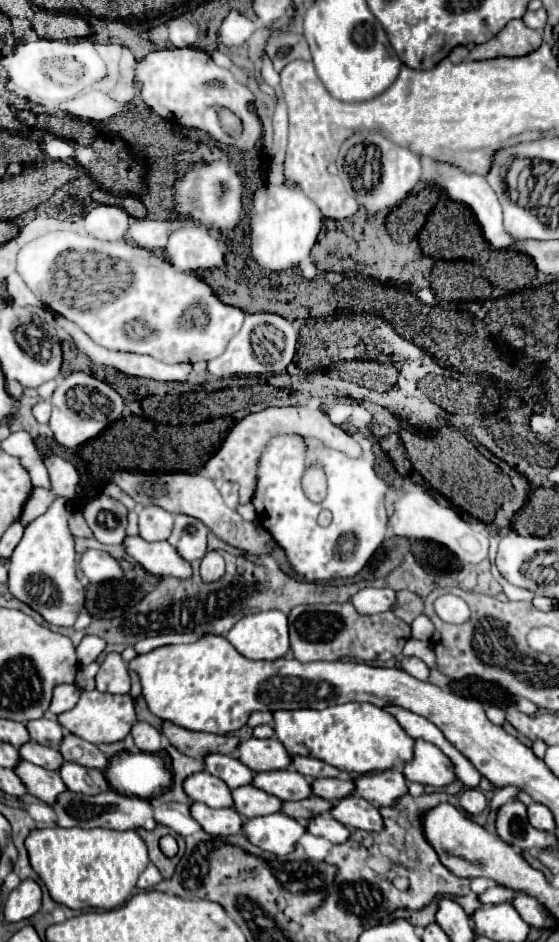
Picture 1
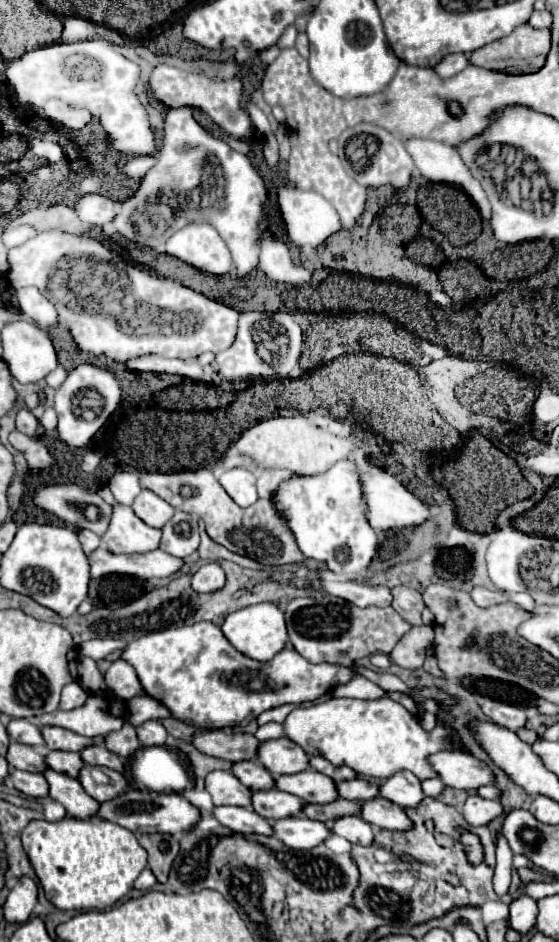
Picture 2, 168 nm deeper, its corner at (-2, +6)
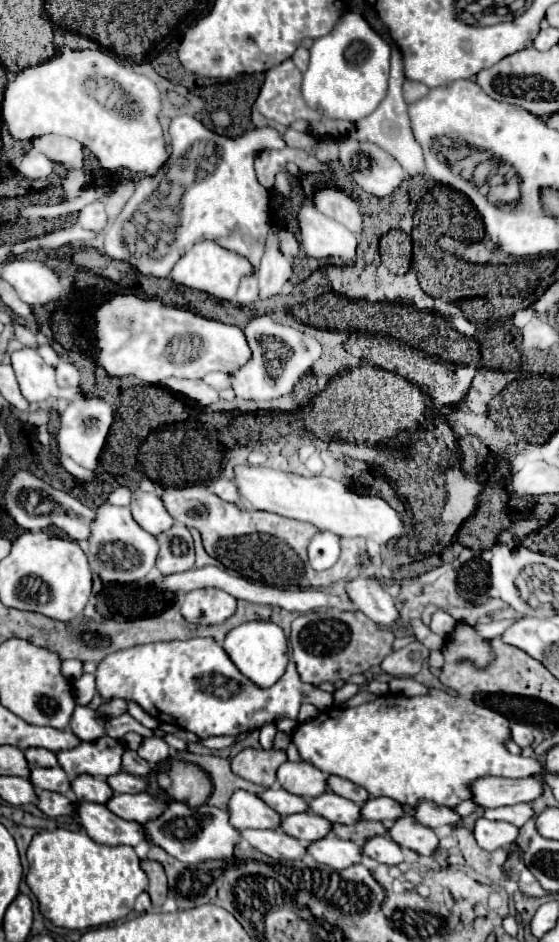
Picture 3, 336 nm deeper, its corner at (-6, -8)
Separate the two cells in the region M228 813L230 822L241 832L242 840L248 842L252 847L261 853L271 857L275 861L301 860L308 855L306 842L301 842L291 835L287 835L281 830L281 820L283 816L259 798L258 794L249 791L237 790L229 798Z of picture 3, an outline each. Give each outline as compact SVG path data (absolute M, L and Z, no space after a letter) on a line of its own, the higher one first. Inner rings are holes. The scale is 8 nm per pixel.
M237 790L229 798L228 813L233 827L240 832L245 829L281 828L283 816L259 798L258 794L249 791Z
M280 828L277 830L245 829L241 835L242 840L275 861L296 861L308 855L306 842L287 835Z

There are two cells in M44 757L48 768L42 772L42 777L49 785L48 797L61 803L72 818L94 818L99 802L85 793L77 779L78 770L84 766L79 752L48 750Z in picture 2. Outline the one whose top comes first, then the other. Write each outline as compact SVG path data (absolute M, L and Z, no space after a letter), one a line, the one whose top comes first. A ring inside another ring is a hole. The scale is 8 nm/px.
M48 750L45 751L44 757L48 768L73 778L78 777L78 770L84 766L79 752Z
M50 768L42 772L42 777L49 785L48 797L61 803L72 818L87 820L97 814L99 802L85 793L77 778L58 773Z

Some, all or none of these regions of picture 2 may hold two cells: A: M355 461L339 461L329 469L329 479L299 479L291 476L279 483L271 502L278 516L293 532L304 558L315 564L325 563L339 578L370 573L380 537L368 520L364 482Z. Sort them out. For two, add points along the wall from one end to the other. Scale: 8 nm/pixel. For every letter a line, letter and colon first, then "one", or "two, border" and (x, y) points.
A: one

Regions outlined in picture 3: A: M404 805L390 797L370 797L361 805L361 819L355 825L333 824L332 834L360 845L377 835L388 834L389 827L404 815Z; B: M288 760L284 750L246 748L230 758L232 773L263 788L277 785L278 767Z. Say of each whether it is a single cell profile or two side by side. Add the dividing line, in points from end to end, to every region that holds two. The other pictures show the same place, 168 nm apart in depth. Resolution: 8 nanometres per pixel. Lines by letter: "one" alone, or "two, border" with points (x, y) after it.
A: two, border (362, 818), (378, 820), (388, 827)
B: one

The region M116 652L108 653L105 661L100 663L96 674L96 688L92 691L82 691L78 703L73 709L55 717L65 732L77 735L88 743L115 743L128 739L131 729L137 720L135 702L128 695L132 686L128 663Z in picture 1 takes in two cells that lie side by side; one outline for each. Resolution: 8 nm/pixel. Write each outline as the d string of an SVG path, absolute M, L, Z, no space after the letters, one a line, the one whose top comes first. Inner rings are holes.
M116 652L108 653L105 661L100 663L100 669L96 674L96 689L104 693L126 695L130 693L132 680L128 663Z
M93 689L82 691L78 703L73 709L55 717L65 732L77 735L88 743L100 745L101 743L115 743L128 739L131 729L137 720L135 702L128 694L118 695L104 693Z

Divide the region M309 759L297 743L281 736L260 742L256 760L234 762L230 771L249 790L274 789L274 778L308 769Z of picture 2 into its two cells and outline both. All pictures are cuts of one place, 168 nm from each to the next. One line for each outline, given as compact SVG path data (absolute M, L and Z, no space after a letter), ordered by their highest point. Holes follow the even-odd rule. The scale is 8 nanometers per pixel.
M287 736L260 742L256 753L256 761L271 772L274 778L308 769L309 759L310 756Z
M244 760L234 762L231 765L230 771L237 777L237 780L241 781L249 790L275 788L273 774L267 771L259 761Z

